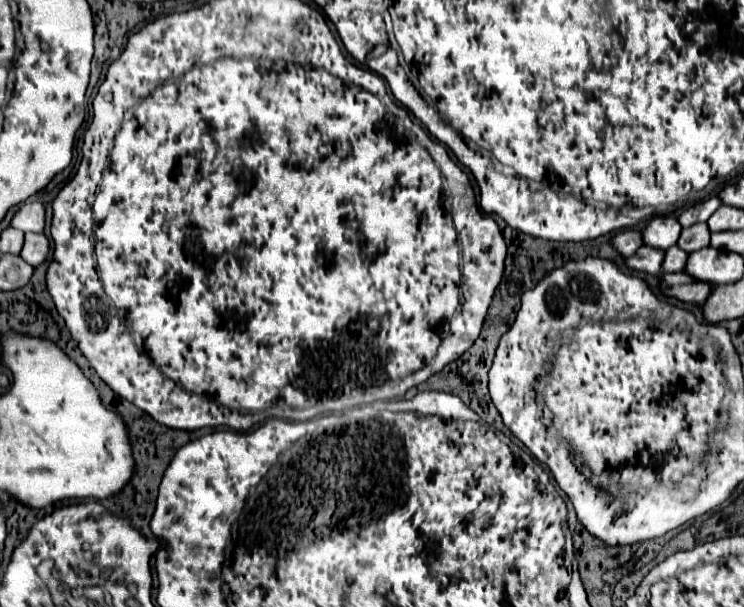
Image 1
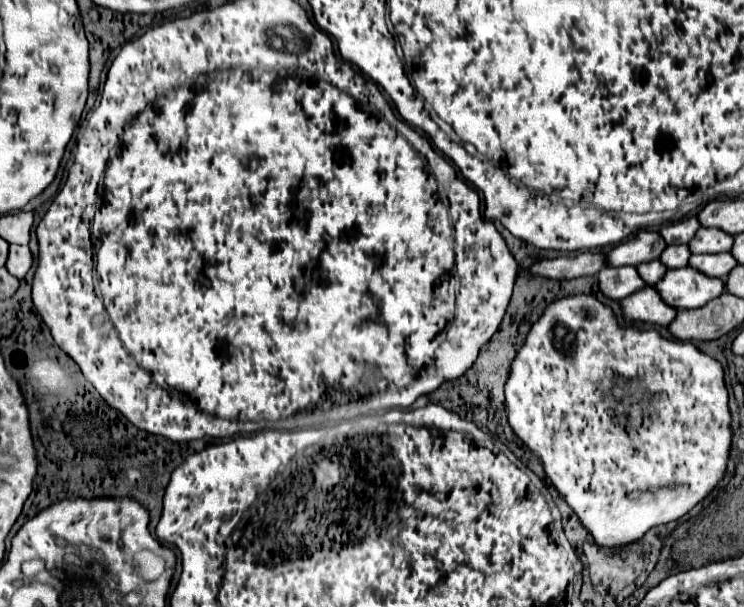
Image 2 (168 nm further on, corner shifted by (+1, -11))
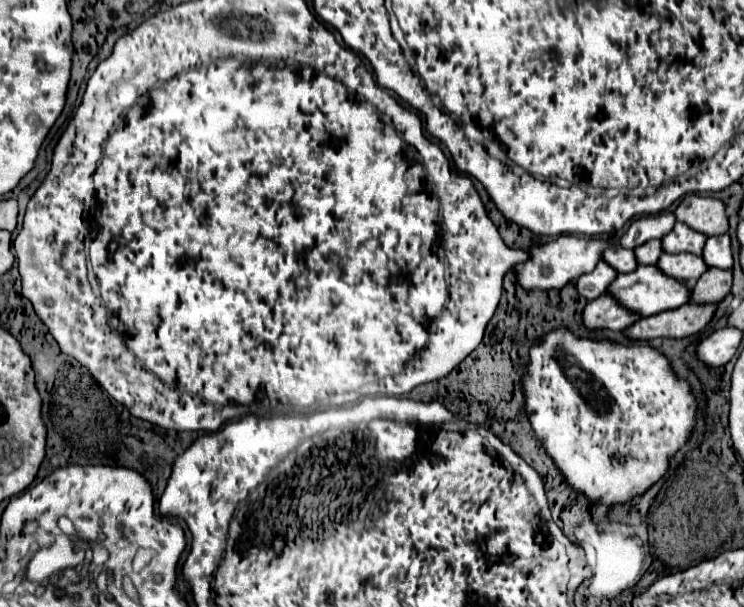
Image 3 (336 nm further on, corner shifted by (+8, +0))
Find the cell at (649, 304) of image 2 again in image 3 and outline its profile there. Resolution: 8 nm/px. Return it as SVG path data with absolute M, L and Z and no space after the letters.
M604 292L596 300L588 302L584 308L584 324L586 328L608 328L608 330L626 330L642 316L632 312L610 294Z

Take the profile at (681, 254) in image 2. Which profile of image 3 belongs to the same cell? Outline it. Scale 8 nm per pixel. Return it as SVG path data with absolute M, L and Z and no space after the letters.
M650 240L648 244L642 244L634 250L638 264L656 264L656 260L662 256L662 240Z

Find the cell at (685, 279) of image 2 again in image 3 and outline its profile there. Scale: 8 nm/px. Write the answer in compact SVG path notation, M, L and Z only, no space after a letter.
M650 264L644 268L638 266L634 272L628 272L628 274L620 274L612 282L608 292L614 294L614 298L622 306L626 306L626 308L630 308L642 316L652 316L652 314L680 308L682 304L686 304L692 296L692 286L684 284L682 280L672 280L670 276L664 276L664 272L660 272L660 268L656 268L656 264Z

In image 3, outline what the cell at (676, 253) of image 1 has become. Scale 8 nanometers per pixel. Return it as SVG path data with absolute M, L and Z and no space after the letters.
M620 246L608 248L608 250L604 252L604 262L608 262L610 266L614 266L618 272L632 272L632 270L638 268L634 250L620 248Z

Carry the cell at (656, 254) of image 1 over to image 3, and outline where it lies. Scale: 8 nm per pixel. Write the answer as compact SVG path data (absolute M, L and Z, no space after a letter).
M602 262L602 264L598 264L592 272L580 276L578 282L576 282L576 288L578 288L578 292L580 292L584 298L594 300L594 298L598 298L602 292L608 290L608 286L612 284L612 280L616 280L616 276L618 276L618 272L616 272L610 264L604 264L604 262Z

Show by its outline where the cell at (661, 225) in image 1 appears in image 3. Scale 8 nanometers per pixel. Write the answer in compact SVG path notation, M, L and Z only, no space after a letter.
M560 236L548 244L536 246L530 250L530 260L516 266L518 282L528 290L548 290L548 288L562 288L566 282L576 280L580 274L592 272L598 262L602 262L602 254L606 248L614 246L610 240L596 240L596 238L576 238L576 236Z

